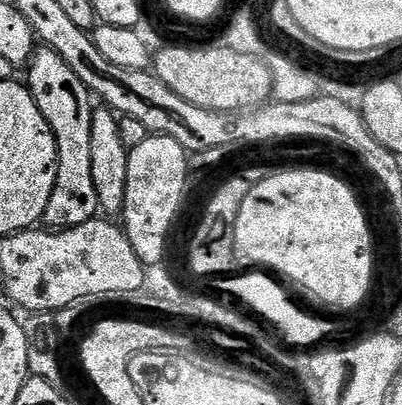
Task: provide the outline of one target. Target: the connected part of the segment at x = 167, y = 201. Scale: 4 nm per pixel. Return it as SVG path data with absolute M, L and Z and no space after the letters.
M153 133L147 134L142 144L128 152L128 185L120 219L132 249L144 265L161 264L165 260L166 238L186 195L187 156L186 148L178 141Z

